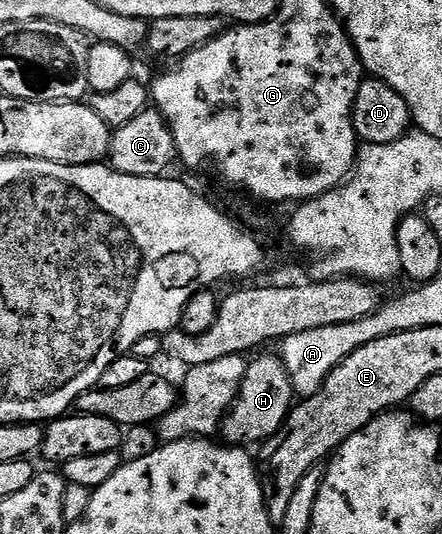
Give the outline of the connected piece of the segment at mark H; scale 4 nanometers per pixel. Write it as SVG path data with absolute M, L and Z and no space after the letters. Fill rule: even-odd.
M275 353L252 359L247 365L238 397L221 423L222 437L230 445L253 446L255 442L264 443L277 431L282 430L284 420L294 404L295 393L282 357Z

